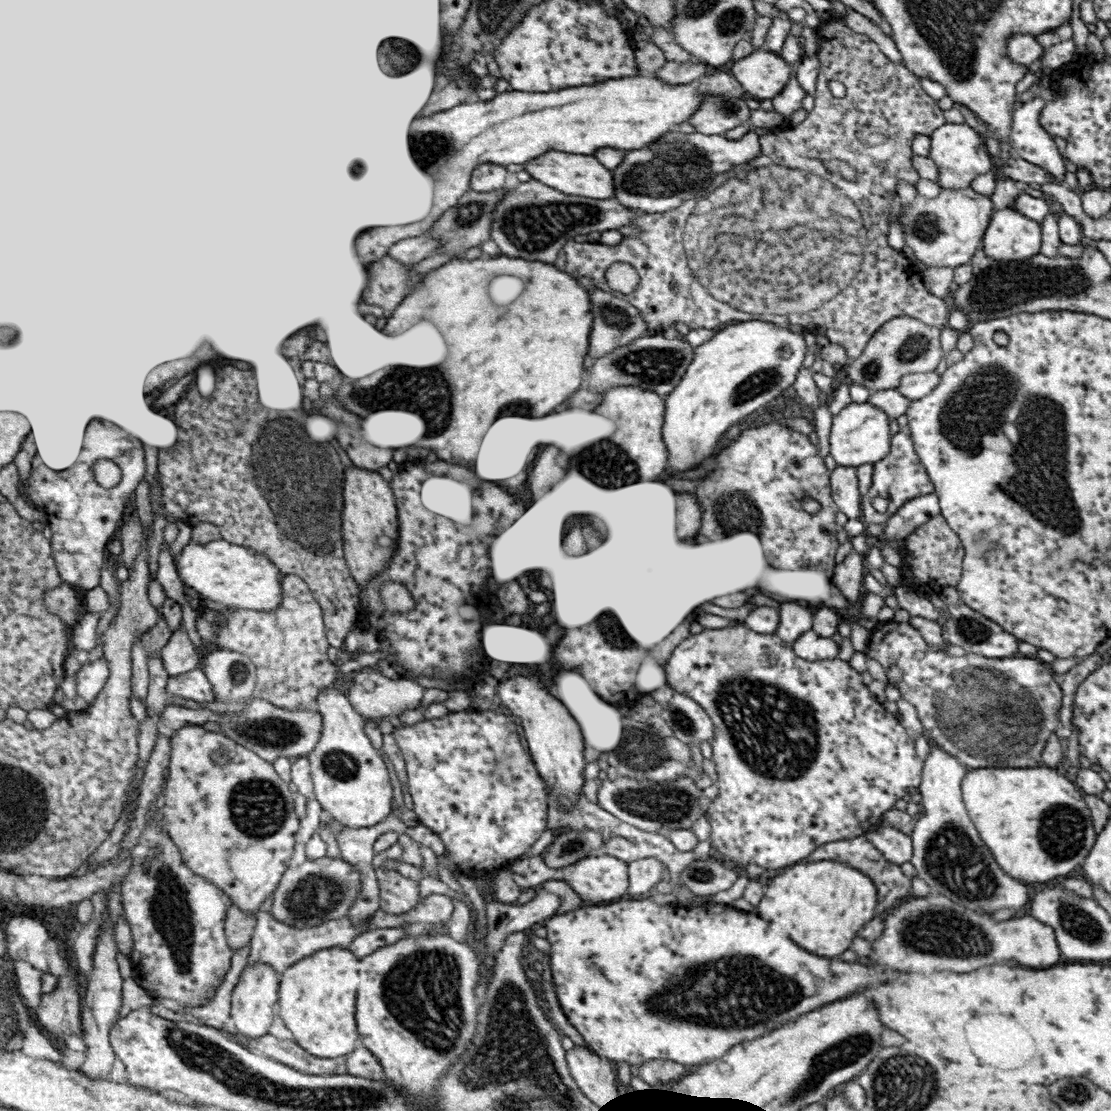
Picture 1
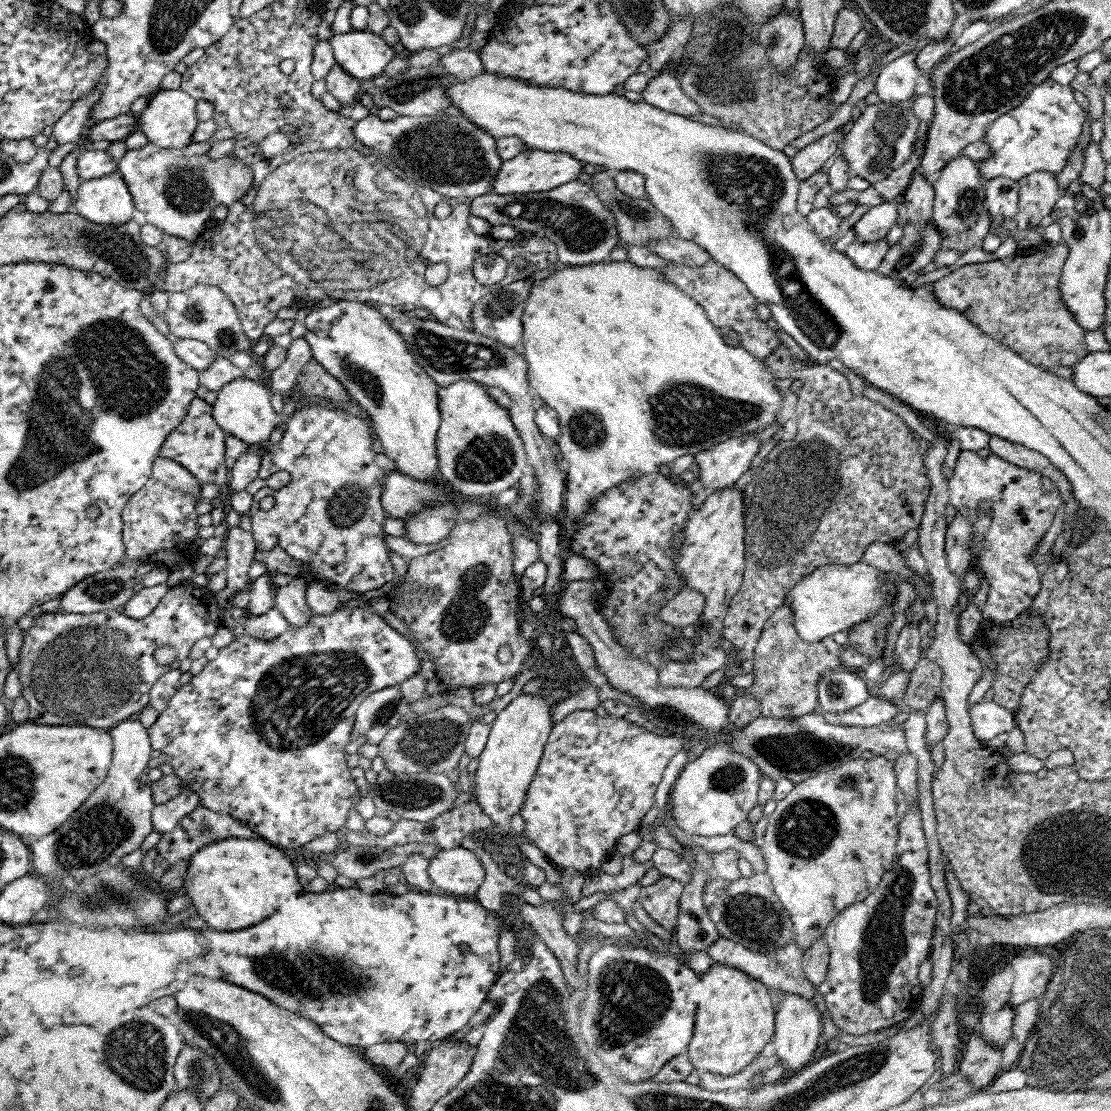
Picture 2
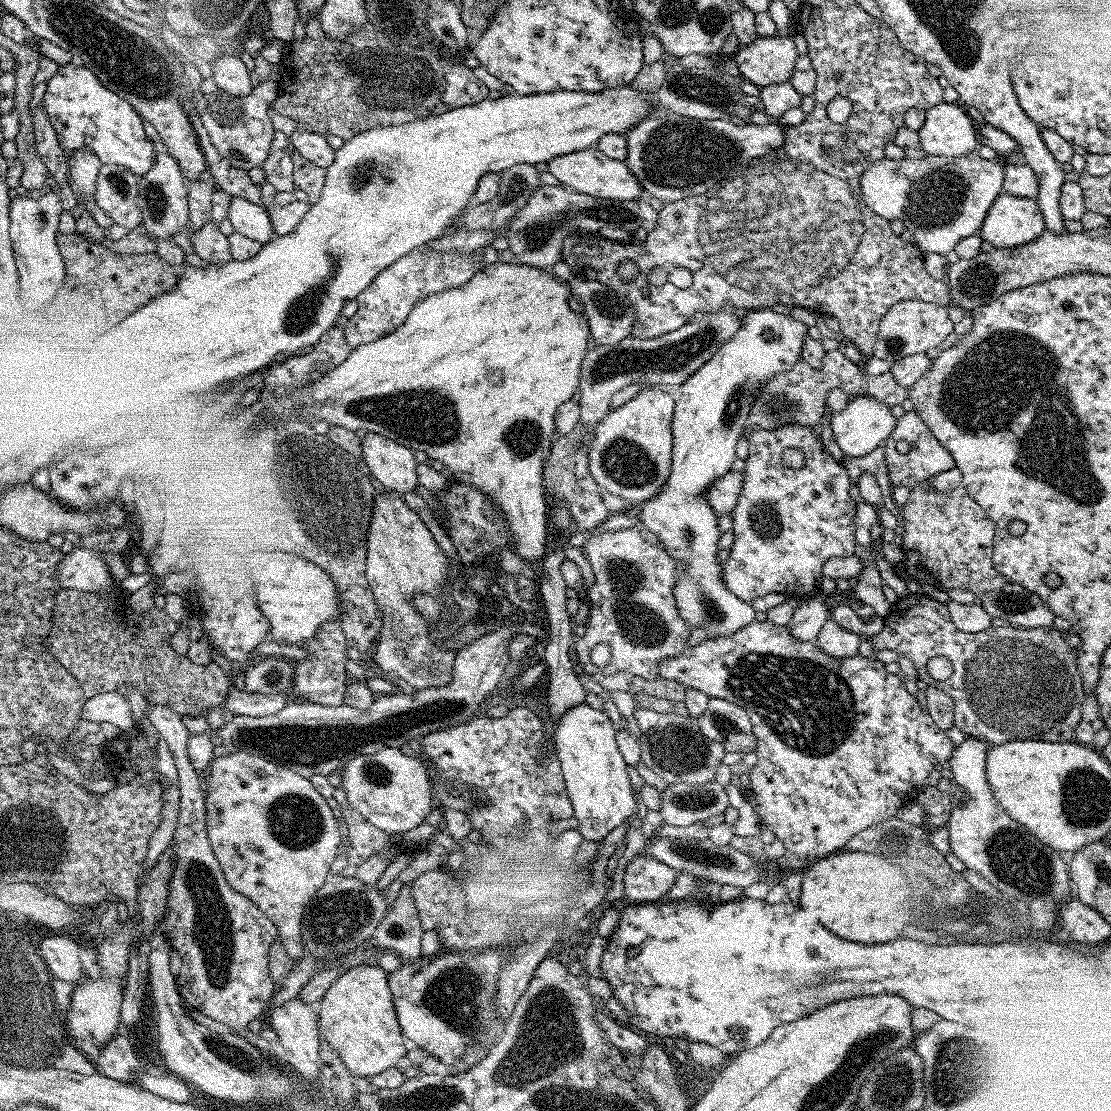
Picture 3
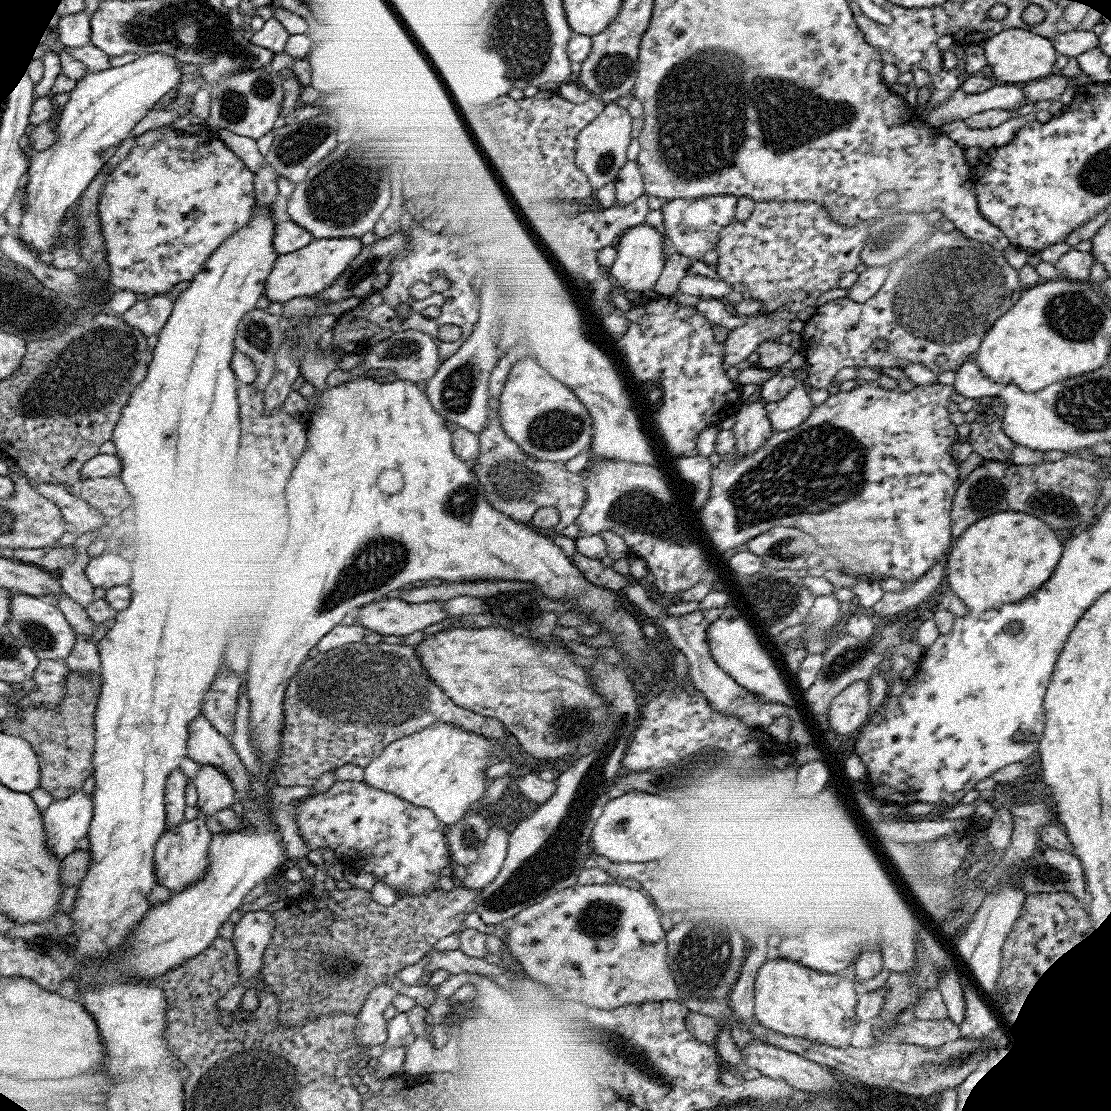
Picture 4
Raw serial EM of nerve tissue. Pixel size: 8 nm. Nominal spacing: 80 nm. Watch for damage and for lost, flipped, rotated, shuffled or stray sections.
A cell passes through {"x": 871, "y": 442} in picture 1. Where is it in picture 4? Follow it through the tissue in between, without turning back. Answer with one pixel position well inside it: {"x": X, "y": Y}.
{"x": 639, "y": 264}

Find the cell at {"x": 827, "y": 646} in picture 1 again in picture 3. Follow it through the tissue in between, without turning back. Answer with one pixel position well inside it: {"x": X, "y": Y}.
{"x": 835, "y": 642}

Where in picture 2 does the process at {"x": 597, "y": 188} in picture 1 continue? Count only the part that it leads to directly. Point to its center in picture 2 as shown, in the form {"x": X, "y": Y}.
{"x": 532, "y": 171}

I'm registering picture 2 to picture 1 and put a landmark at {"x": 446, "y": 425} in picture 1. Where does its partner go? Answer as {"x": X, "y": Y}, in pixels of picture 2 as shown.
{"x": 650, "y": 431}

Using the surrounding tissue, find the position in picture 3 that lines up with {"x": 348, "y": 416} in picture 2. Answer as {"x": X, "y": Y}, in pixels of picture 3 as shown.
{"x": 767, "y": 423}

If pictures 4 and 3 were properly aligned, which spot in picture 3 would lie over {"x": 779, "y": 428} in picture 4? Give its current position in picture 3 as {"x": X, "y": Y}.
{"x": 816, "y": 648}

